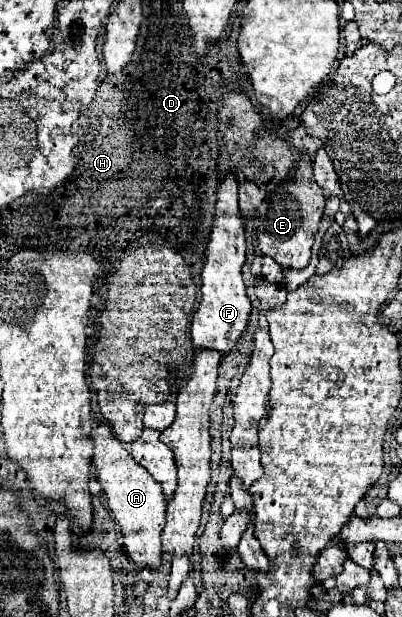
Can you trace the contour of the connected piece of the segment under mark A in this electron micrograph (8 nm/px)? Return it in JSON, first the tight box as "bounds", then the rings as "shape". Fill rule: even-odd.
{"bounds":[91,424,167,568],"shape":[[[99,424],[93,430],[91,440],[95,446],[91,460],[97,472],[97,480],[103,486],[111,512],[121,524],[128,557],[141,566],[157,568],[161,564],[161,532],[165,526],[165,508],[167,508],[161,484],[153,480],[153,476],[133,460],[133,456],[125,450],[125,446],[111,434],[111,428],[107,424]]]}

